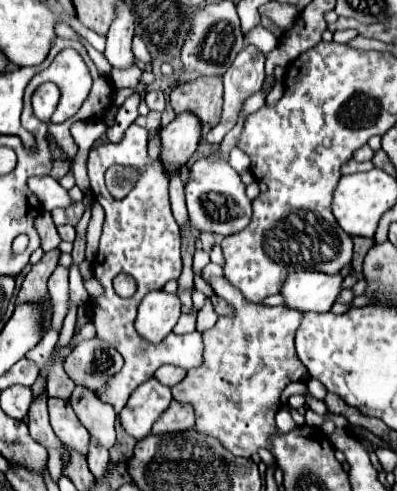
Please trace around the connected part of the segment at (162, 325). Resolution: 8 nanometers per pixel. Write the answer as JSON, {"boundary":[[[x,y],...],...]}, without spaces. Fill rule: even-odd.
{"boundary":[[[151,291],[139,305],[135,329],[147,343],[161,343],[175,327],[181,315],[181,303],[177,295],[165,291]]]}

